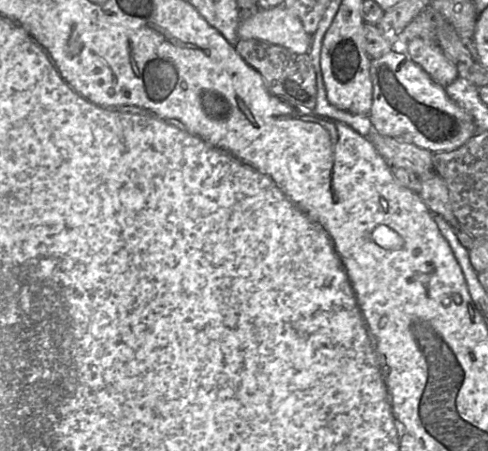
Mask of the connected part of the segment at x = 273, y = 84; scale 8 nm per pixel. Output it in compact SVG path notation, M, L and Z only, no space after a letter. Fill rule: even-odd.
M257 39L238 40L234 46L243 61L258 72L267 90L293 107L313 110L317 100L316 73L309 54L296 54L289 49Z

